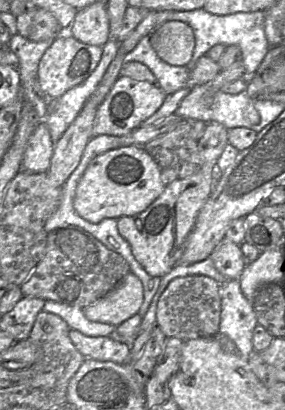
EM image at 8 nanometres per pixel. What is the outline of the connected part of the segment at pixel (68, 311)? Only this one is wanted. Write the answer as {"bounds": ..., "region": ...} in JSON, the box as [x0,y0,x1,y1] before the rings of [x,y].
{"bounds":[42,300,116,336],"region":[[[46,300],[42,310],[60,316],[66,321],[70,329],[78,330],[87,336],[109,336],[116,327],[88,320],[84,315],[83,309],[74,305]]]}

